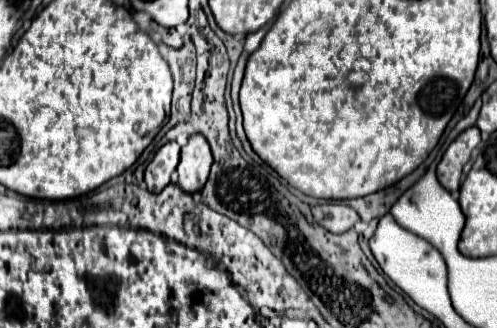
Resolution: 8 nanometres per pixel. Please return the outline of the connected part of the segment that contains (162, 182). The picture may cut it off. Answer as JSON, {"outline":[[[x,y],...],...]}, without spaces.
{"outline":[[[168,142],[156,152],[156,156],[146,166],[144,172],[144,182],[150,192],[162,192],[164,186],[170,184],[170,176],[178,166],[178,156],[180,156],[180,146],[176,142]]]}

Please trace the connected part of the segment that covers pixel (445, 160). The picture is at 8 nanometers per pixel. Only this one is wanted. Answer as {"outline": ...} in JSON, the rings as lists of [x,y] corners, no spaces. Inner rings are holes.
{"outline":[[[476,126],[464,130],[458,134],[458,138],[446,148],[440,164],[438,164],[438,180],[444,188],[448,188],[450,194],[458,194],[460,188],[460,178],[462,178],[462,166],[468,162],[470,152],[478,146],[480,142],[480,130]]]}

